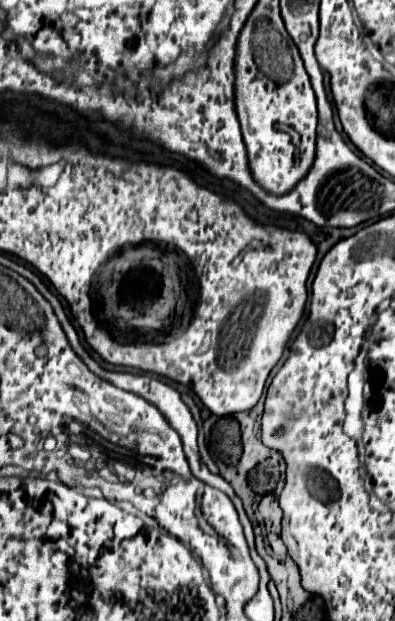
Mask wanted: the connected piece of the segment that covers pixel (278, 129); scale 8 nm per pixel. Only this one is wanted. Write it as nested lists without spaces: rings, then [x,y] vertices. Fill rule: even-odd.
[[[250,16],[246,26],[240,32],[238,48],[236,48],[236,112],[242,126],[244,144],[248,150],[248,162],[252,170],[252,178],[258,182],[262,190],[274,196],[284,196],[296,188],[296,184],[310,172],[316,158],[316,96],[310,86],[310,78],[304,70],[302,60],[294,62],[294,76],[278,84],[262,74],[254,62],[252,54],[252,34],[254,34],[256,18]],[[286,126],[294,128],[300,134],[300,152],[304,162],[296,162],[296,146],[292,134],[286,132]]]

